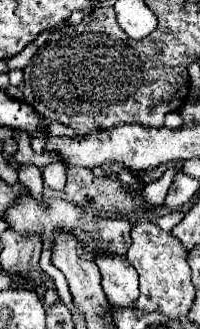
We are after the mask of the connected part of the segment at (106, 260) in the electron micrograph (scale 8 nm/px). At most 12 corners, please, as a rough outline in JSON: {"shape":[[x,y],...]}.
{"shape":[[124,256],[96,262],[114,308],[134,308],[138,274]]}

